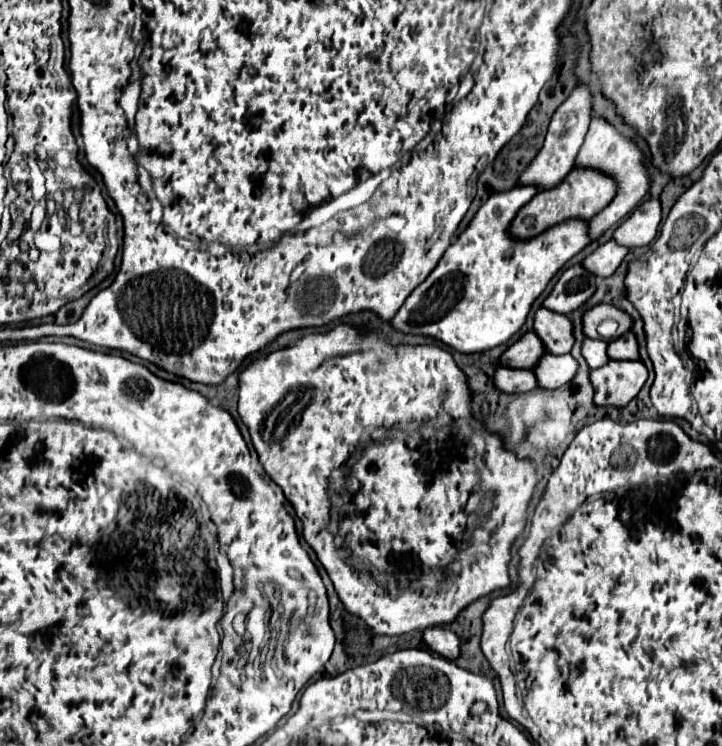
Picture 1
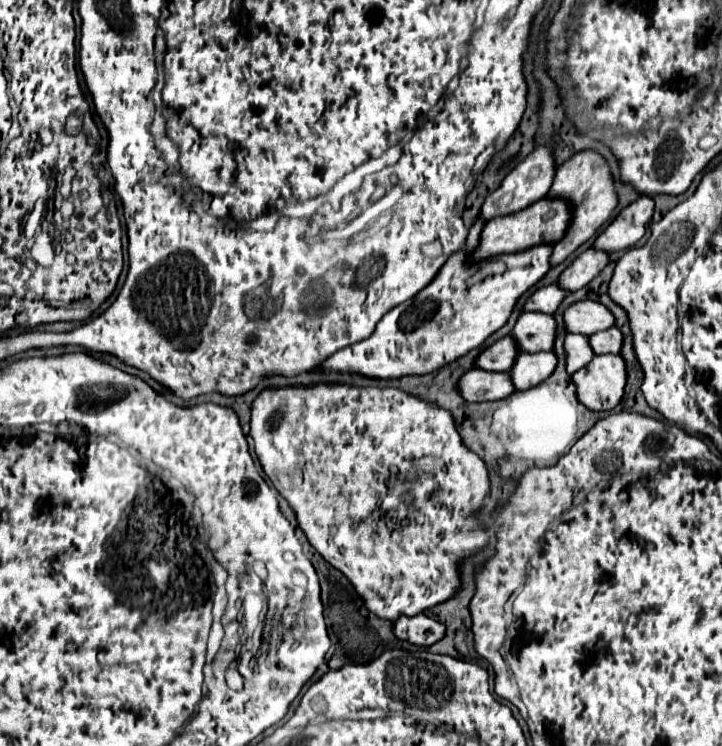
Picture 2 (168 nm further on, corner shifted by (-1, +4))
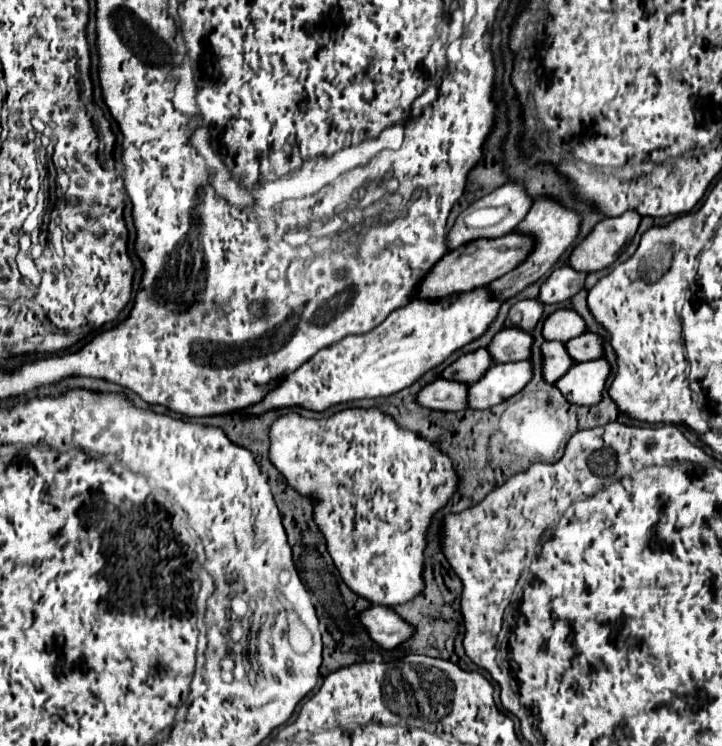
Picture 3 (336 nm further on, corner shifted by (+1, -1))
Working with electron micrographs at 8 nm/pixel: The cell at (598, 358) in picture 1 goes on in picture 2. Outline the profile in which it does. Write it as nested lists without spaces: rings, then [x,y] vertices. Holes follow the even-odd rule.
[[[567,333],[565,337],[565,351],[567,351],[567,371],[573,375],[575,371],[583,369],[595,353],[591,353],[591,345],[587,343],[587,335],[575,335]]]

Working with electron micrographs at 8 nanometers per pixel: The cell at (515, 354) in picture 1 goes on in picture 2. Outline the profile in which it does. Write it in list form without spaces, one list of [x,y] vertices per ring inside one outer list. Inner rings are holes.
[[[511,335],[499,339],[491,347],[487,347],[479,357],[477,357],[477,367],[485,371],[511,371],[515,365],[515,359],[519,355],[519,347]]]

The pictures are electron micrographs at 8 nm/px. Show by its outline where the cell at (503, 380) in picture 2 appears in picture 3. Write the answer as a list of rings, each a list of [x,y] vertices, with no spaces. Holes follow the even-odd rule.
[[[437,378],[417,392],[417,404],[437,412],[457,412],[467,408],[467,384]]]

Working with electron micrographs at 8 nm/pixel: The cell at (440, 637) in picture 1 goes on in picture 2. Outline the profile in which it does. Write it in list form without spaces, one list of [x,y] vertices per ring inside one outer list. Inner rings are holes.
[[[419,613],[413,617],[401,617],[393,623],[393,631],[399,639],[405,639],[413,645],[421,645],[421,647],[431,647],[435,645],[439,639],[443,639],[445,635],[445,627],[443,623]]]

